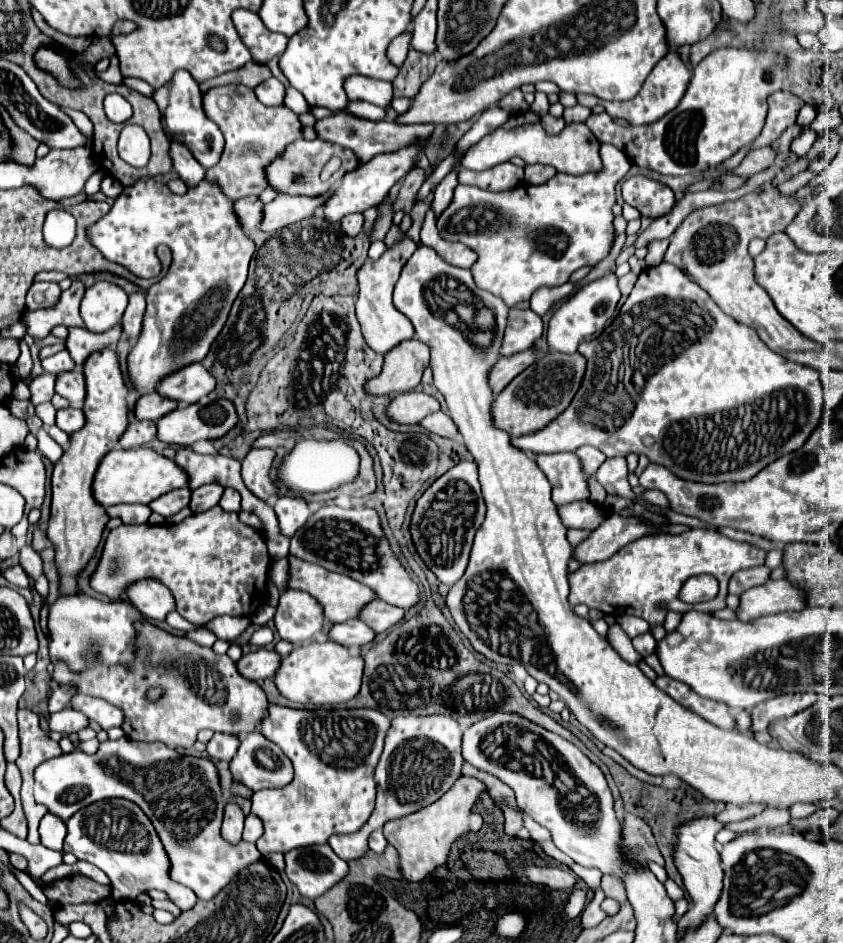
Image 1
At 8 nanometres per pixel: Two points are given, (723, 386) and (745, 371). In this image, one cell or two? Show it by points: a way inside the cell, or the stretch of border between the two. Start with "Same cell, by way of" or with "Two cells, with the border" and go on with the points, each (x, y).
Same cell, by way of (734, 376)

